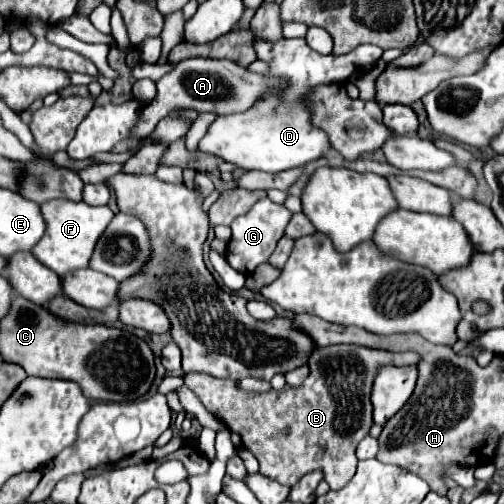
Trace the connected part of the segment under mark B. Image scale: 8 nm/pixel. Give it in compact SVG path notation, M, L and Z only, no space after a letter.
M329 345L315 347L309 355L309 377L299 387L285 385L283 391L247 393L235 381L215 379L205 373L189 373L183 381L209 413L225 421L231 431L239 433L243 445L257 457L261 475L291 487L305 473L321 469L331 491L337 491L355 475L355 447L373 425L369 397L377 369L383 365L403 367L417 363L417 353L391 353L359 345Z

